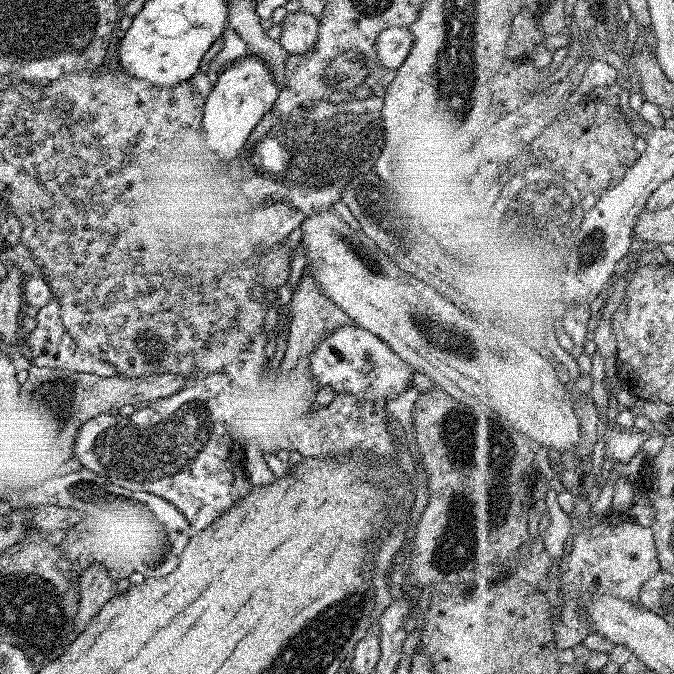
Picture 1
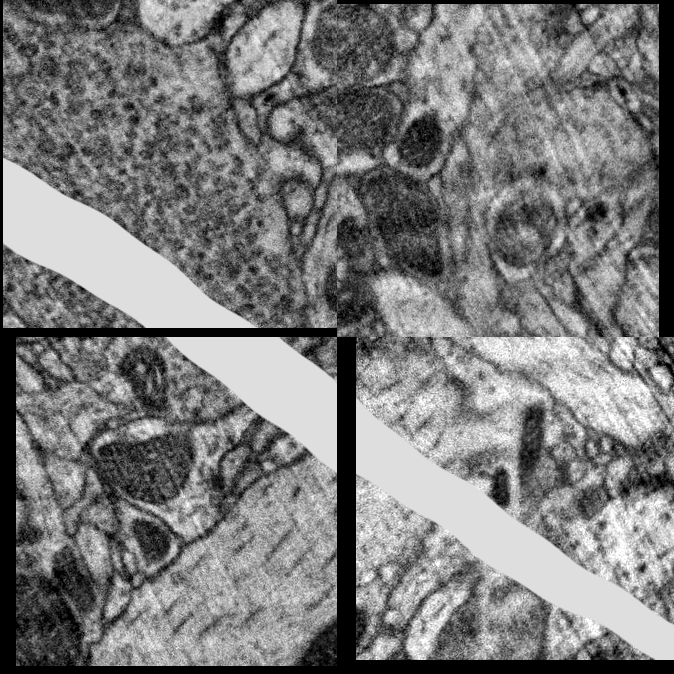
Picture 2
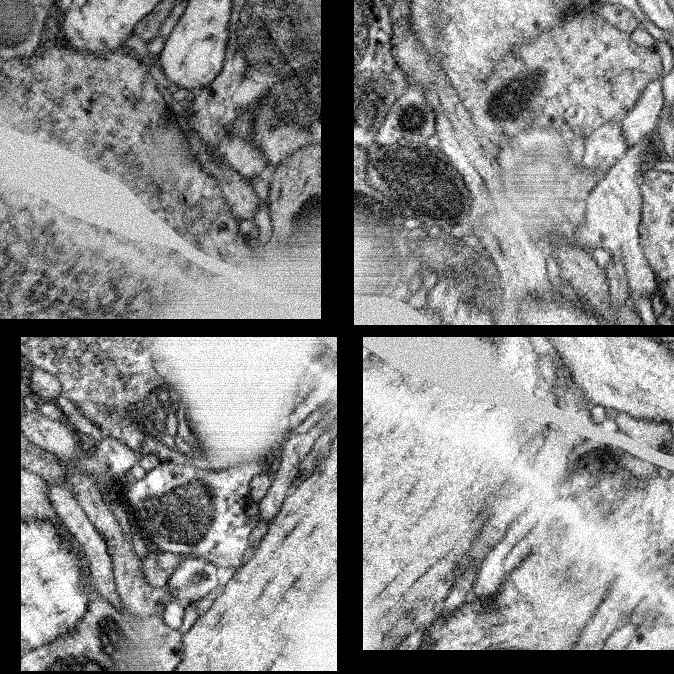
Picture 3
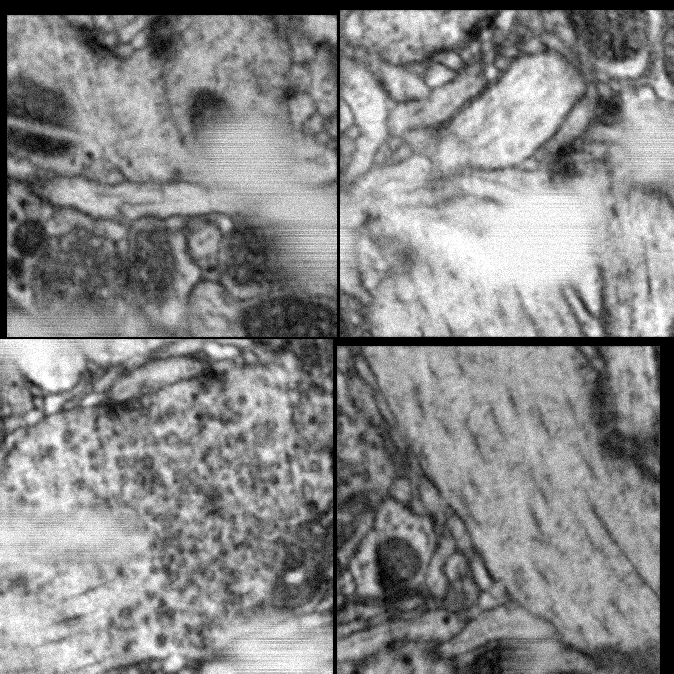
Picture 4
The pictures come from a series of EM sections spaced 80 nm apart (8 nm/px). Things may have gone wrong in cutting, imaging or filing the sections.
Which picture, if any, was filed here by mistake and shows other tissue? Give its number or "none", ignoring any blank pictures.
none

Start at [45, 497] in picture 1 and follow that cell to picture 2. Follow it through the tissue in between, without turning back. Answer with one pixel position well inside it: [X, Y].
[151, 542]

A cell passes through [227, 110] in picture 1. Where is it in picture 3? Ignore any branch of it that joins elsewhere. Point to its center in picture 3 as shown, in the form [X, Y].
[192, 55]

